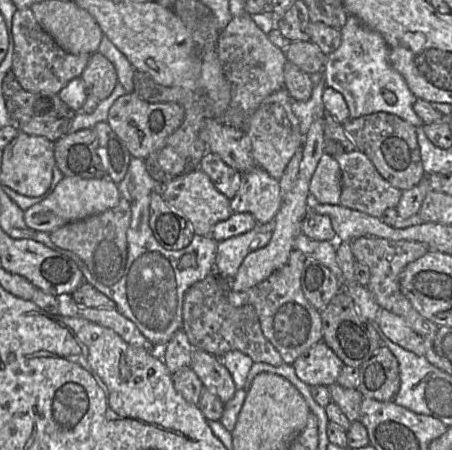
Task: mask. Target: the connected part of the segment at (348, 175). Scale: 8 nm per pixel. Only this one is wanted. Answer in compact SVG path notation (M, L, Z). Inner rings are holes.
M356 149L333 157L339 163L341 170L341 206L360 211L378 219L381 218L386 209L397 207L403 191L387 182L363 152Z

